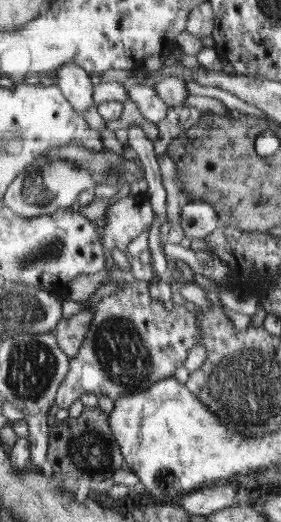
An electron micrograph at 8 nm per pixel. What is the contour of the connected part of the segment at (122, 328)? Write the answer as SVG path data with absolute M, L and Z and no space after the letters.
M130 281L120 292L101 299L93 310L86 338L75 358L70 359L69 372L57 392L60 408L68 409L85 392L115 400L144 391L161 379L173 377L195 344L195 328L187 330L187 320L180 314L171 316L161 302L155 302L147 281Z

